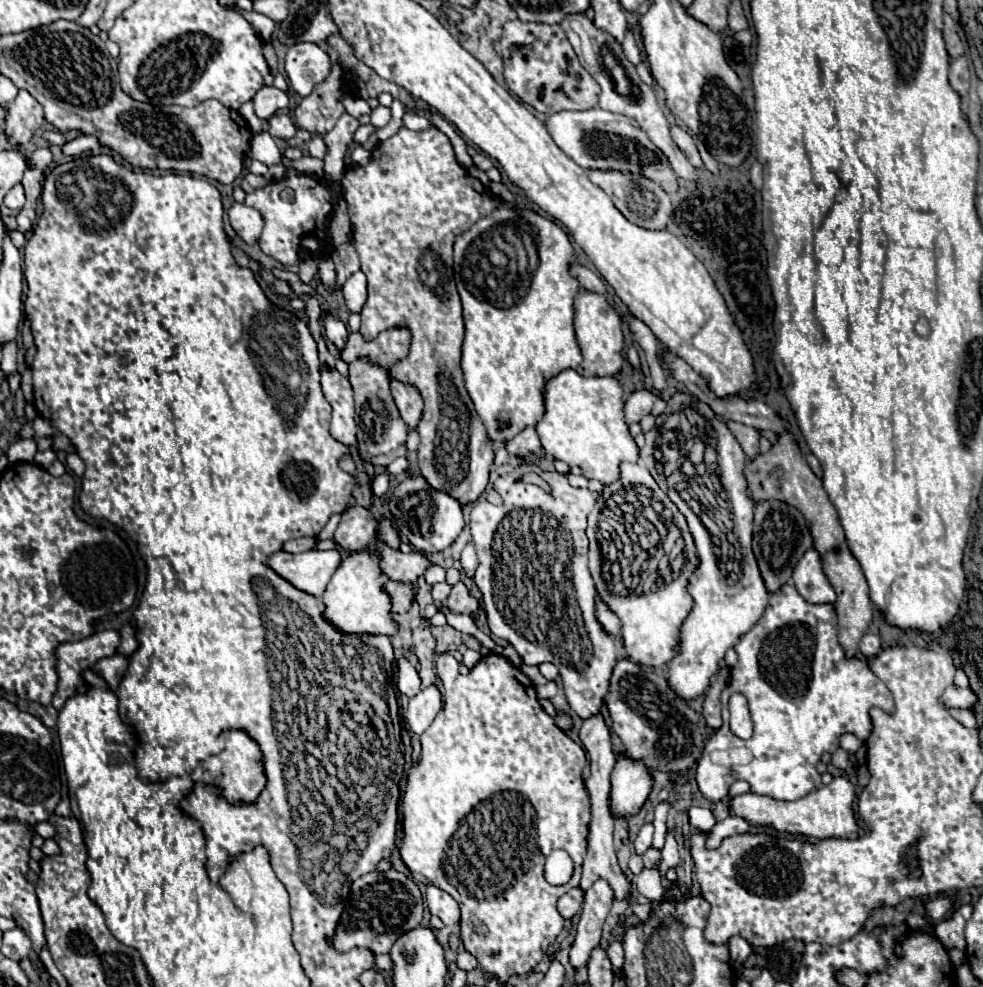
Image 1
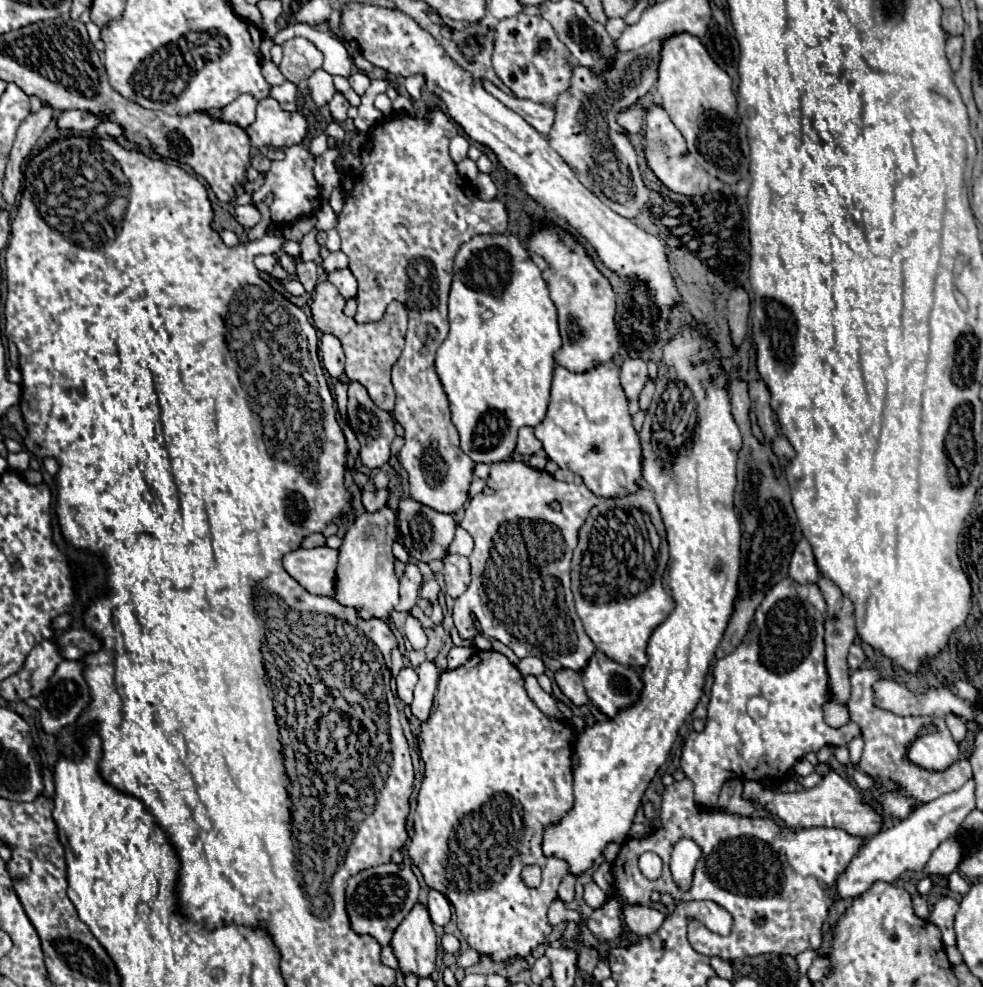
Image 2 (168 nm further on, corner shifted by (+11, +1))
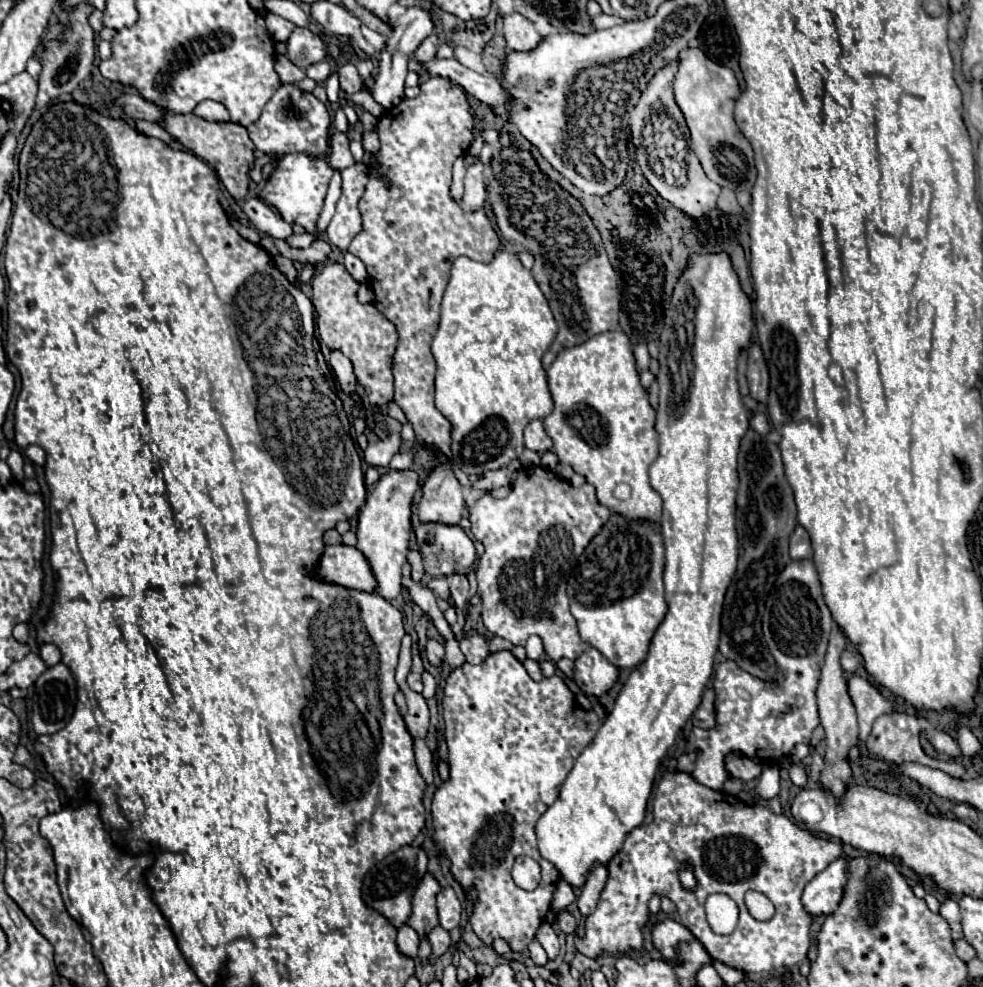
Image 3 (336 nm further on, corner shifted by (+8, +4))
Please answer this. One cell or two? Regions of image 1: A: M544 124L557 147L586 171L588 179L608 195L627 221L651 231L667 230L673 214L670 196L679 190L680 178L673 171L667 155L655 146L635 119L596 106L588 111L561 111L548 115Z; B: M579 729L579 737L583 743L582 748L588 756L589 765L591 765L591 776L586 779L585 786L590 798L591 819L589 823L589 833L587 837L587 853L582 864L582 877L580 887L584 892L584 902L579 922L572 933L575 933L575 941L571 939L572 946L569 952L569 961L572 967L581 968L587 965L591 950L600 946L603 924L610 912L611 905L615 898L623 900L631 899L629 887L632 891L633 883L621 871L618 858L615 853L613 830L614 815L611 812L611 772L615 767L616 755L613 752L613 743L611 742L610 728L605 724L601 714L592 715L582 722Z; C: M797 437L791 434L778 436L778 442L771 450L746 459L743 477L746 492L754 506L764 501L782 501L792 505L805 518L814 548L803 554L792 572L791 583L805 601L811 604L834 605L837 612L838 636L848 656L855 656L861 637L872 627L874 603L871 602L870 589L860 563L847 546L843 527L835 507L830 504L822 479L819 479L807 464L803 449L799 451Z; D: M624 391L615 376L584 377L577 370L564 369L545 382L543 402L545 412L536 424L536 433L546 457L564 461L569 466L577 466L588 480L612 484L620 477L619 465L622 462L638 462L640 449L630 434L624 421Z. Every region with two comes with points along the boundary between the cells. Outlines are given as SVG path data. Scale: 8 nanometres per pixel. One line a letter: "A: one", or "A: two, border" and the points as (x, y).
A: two, border (587, 173), (591, 169), (610, 169), (641, 174), (656, 182), (669, 196)
B: two, border (584, 892), (595, 880), (604, 879), (610, 885), (611, 891), (616, 897)
C: two, border (814, 548), (820, 559), (822, 572), (835, 593), (834, 604)
D: one

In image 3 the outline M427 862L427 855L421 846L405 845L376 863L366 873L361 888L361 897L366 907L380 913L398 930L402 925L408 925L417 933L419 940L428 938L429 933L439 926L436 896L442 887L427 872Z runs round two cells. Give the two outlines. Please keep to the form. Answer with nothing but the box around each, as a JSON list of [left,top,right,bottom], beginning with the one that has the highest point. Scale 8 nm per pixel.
[[361,844,428,930],[406,872,441,940]]

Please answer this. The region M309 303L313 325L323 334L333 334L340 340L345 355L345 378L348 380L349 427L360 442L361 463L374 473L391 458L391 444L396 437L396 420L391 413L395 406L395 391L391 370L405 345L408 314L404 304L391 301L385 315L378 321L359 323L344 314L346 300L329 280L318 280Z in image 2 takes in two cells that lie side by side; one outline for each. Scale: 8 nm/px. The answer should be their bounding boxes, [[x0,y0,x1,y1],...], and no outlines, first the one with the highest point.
[[309,280,409,413],[346,382,396,473]]

